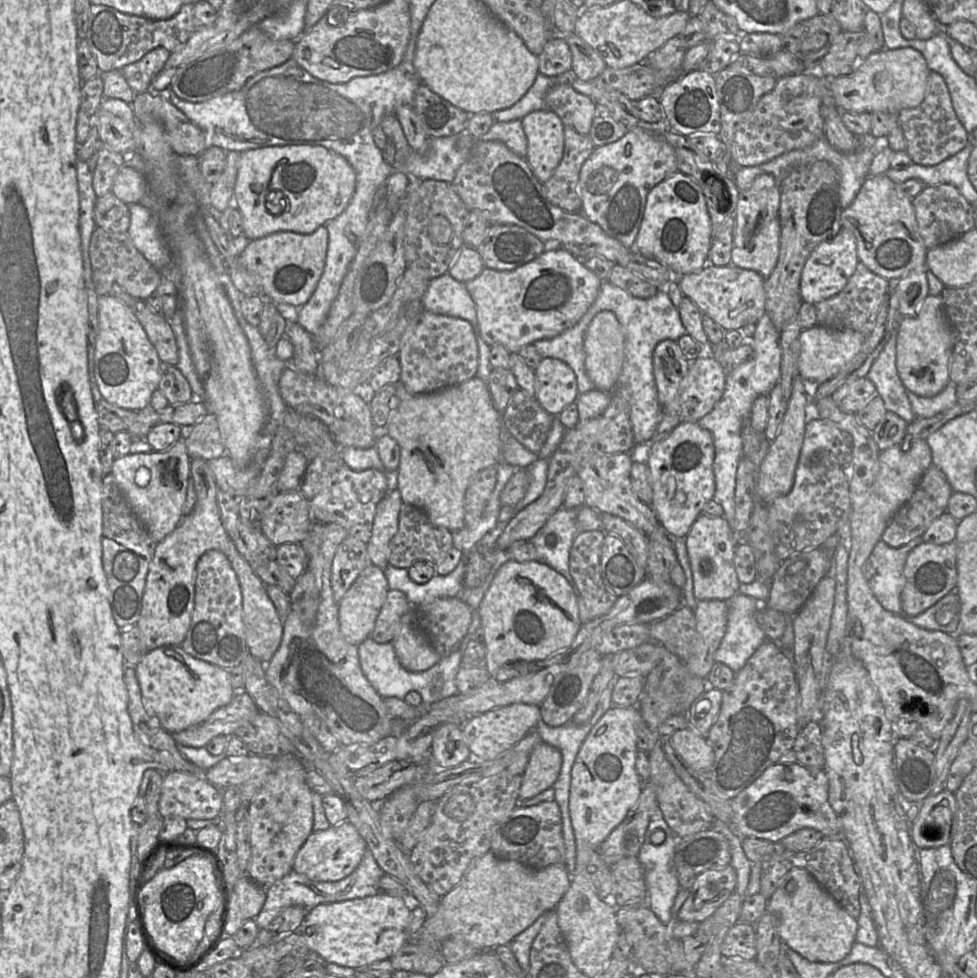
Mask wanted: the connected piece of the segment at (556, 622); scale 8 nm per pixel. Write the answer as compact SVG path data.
M509 560L496 572L480 607L480 627L486 648L485 668L491 678L505 681L528 661L546 659L573 642L581 621L576 596L568 580L548 564Z

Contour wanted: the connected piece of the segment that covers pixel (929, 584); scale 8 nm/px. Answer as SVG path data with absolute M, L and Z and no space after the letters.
M922 542L908 555L904 565L905 584L901 606L909 616L921 614L952 591L957 582L957 547L955 542L932 544Z

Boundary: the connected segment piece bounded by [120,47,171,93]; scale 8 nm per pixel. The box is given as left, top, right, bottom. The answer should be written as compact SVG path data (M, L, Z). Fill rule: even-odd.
M155 48L138 61L127 64L120 69L135 93L149 90L153 78L164 67L170 53L166 48Z

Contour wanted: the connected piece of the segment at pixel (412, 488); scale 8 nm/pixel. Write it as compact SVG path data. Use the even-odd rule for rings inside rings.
M475 375L461 384L445 387L426 394L412 394L406 390L403 384L397 383L396 405L393 408L393 413L386 427L388 429L389 436L391 436L400 447L400 462L397 469L397 490L400 492L402 502L415 506L424 511L431 523L436 526L444 527L451 532L455 532L463 528L464 500L469 482L475 474L482 469L497 465L502 461L502 440L500 433L501 416L499 411L497 411L493 405L486 383Z

